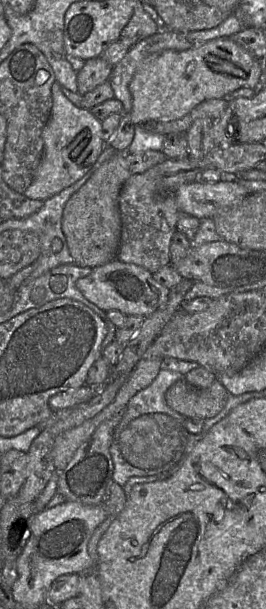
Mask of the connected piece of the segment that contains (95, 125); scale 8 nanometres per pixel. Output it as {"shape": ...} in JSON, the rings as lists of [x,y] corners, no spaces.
{"shape":[[[56,81],[52,85],[52,109],[42,133],[43,156],[24,192],[28,199],[45,201],[80,180],[91,169],[105,146],[102,139],[102,122],[91,110],[75,106],[61,88]]]}

